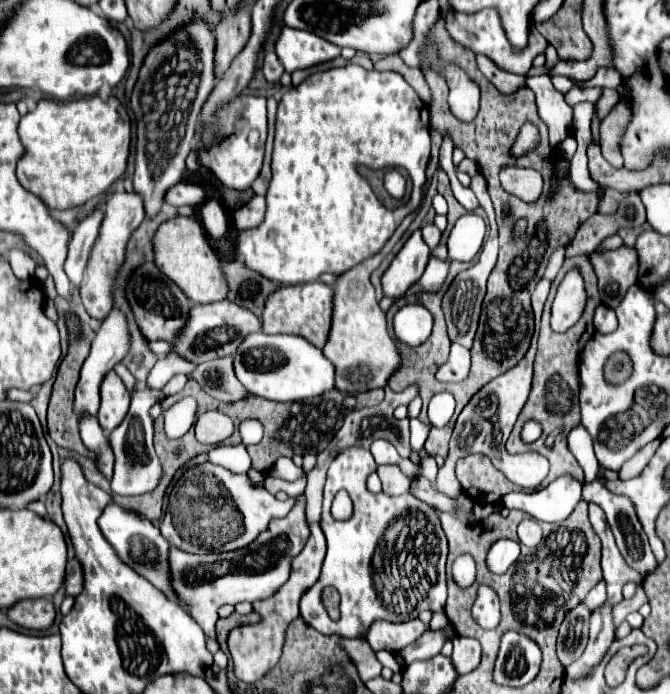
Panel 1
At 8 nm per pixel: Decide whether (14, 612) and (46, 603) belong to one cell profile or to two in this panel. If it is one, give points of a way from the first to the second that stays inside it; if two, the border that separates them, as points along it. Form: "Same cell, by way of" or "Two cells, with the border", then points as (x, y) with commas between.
Same cell, by way of (30, 610)

